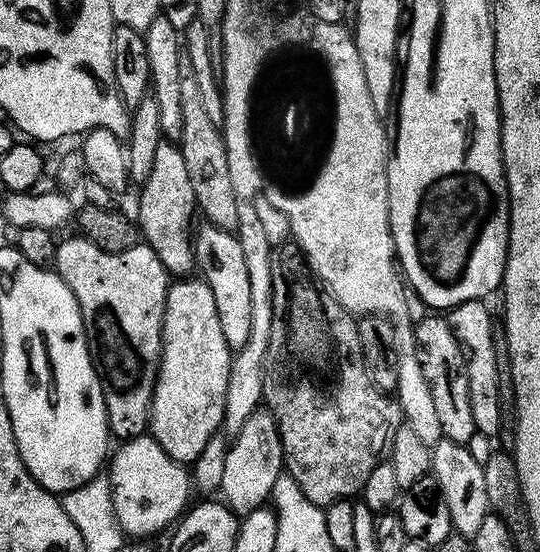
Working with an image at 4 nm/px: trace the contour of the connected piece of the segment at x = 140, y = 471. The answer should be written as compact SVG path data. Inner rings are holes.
M152 433L124 439L118 446L121 447L112 451L107 462L111 500L118 524L129 536L157 534L164 526L172 527L184 515L191 502L190 471L182 463L167 456Z

